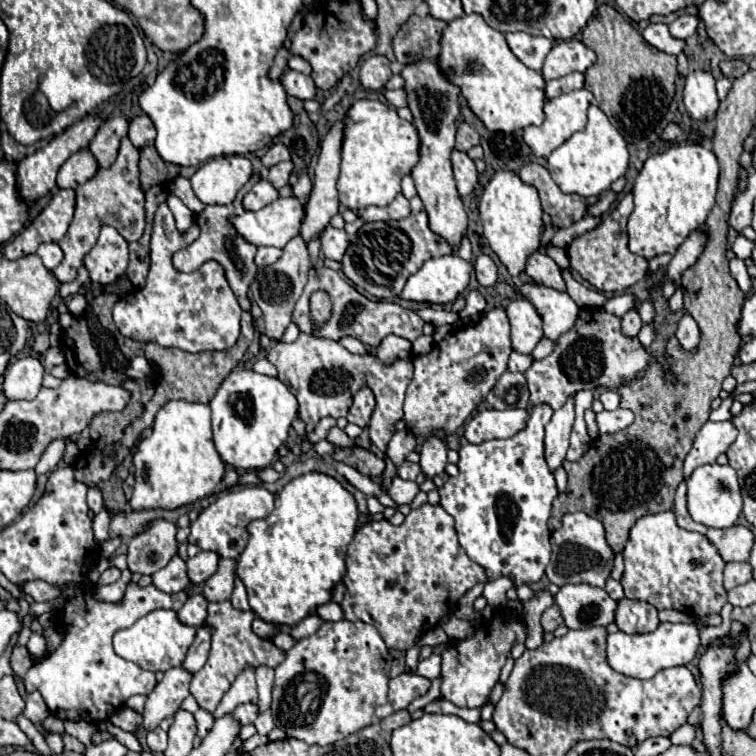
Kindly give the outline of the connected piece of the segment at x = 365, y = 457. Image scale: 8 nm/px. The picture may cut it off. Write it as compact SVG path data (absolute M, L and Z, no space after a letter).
M344 447L344 449L338 449L334 455L332 455L336 461L342 461L354 469L358 469L362 475L368 475L368 477L376 477L384 471L384 461L378 459L372 451L368 449L362 449L362 447Z

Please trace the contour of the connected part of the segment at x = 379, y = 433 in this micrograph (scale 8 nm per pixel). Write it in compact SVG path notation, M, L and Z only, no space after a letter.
M300 333L294 343L278 341L274 347L270 347L266 359L278 369L278 379L298 391L298 417L306 423L308 433L322 417L346 417L356 391L360 391L362 387L370 387L376 395L376 411L370 421L370 441L374 441L380 451L388 449L388 441L396 433L394 425L398 421L404 421L402 405L406 387L412 381L412 357L386 363L372 353L354 355L332 339Z

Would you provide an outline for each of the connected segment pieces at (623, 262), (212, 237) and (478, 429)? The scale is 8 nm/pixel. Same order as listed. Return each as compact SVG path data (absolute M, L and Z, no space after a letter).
M626 193L622 201L612 209L604 221L594 227L592 231L576 237L568 245L568 257L570 257L570 267L592 287L596 287L600 293L612 295L612 293L622 293L640 279L646 277L648 273L648 259L632 253L628 249L628 233L626 233L626 221L628 215L632 213L632 193Z
M206 205L204 211L196 217L196 223L200 227L200 237L192 245L180 249L174 255L174 267L182 273L190 273L190 271L196 271L198 267L202 267L206 261L218 261L226 271L226 279L238 297L240 307L250 309L248 287L256 275L256 265L254 265L256 247L242 243L242 237L228 225L228 217L236 215L236 213L238 213L238 209L230 207L230 205Z
M482 409L466 421L464 437L474 445L488 439L508 439L524 427L524 421L528 421L528 417L530 415L526 409Z

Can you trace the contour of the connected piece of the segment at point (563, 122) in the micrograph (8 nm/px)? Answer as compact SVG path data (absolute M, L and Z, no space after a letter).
M578 89L546 101L546 121L540 127L530 125L524 129L524 141L530 145L532 153L548 157L568 137L584 129L590 103L594 103L594 95L588 89Z

